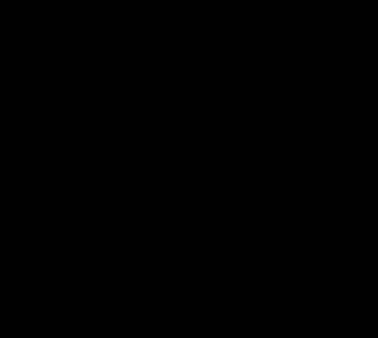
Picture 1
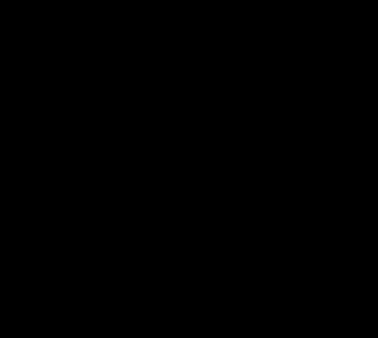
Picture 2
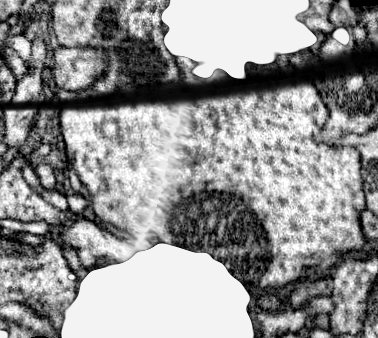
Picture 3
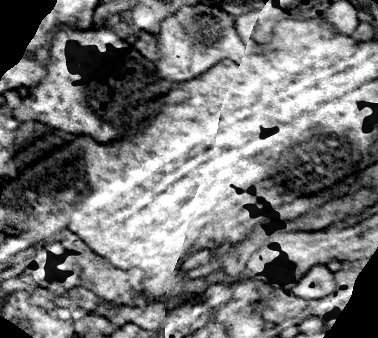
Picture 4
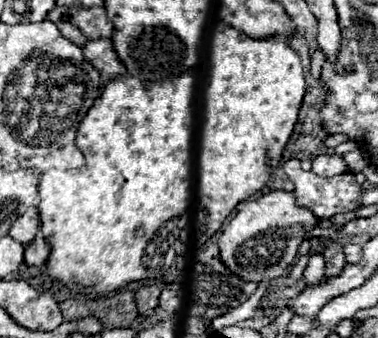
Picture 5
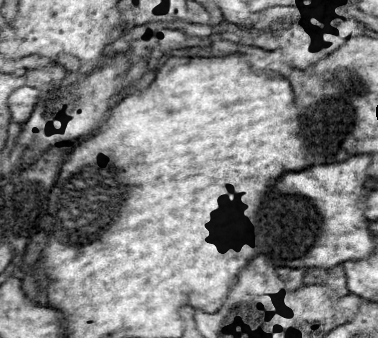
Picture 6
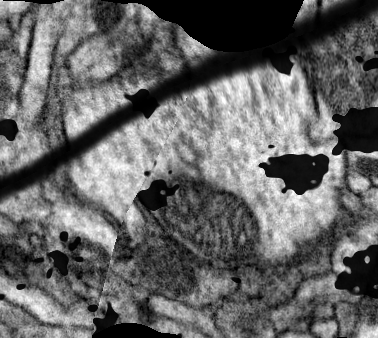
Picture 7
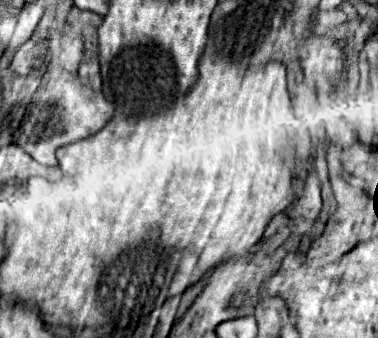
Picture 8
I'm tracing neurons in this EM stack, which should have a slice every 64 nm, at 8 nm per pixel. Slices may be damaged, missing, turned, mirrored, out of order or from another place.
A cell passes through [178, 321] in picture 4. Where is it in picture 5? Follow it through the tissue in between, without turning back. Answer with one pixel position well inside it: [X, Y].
[324, 196]

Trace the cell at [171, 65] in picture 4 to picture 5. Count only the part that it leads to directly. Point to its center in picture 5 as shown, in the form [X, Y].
[30, 85]

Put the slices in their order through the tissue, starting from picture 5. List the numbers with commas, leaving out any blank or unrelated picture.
5, 7, 3, 6, 8, 4

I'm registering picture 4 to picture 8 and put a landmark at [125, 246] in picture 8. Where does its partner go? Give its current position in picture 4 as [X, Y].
[286, 143]

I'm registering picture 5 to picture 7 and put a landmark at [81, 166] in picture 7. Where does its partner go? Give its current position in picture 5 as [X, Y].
[255, 167]

